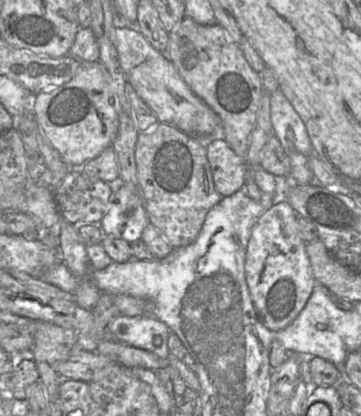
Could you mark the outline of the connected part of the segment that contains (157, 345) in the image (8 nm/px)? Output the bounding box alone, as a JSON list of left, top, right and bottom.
[108,315,168,360]

